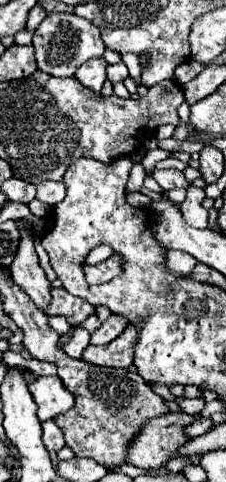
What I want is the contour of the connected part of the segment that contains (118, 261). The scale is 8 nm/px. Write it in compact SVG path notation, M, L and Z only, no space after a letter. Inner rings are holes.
M112 256L112 263L98 263L84 266L86 280L92 285L100 285L118 276L123 268L124 261L121 256Z

